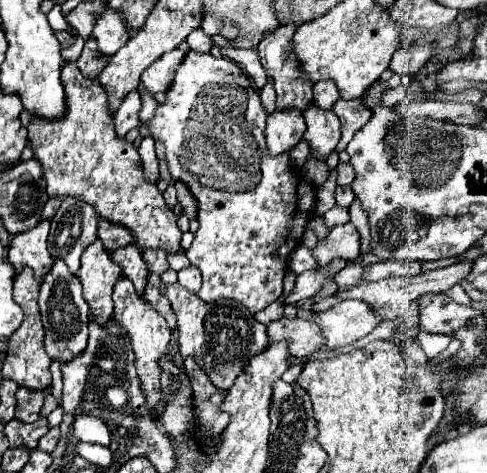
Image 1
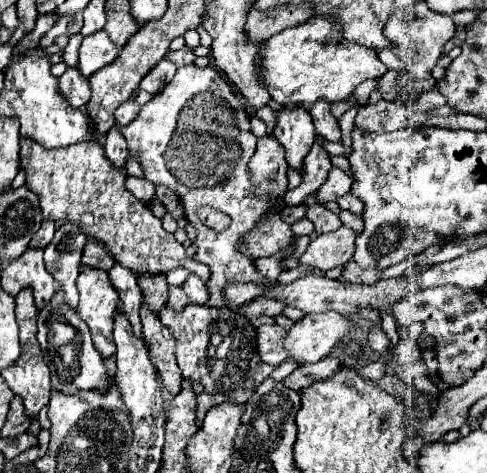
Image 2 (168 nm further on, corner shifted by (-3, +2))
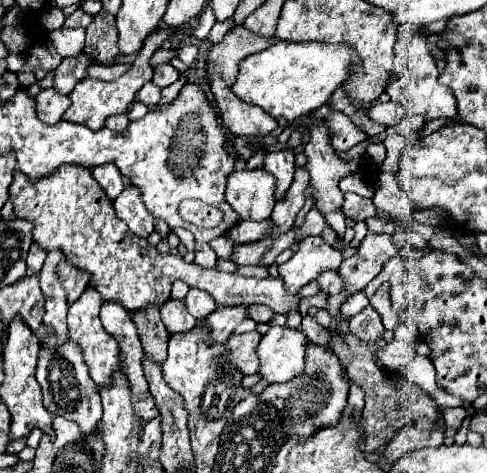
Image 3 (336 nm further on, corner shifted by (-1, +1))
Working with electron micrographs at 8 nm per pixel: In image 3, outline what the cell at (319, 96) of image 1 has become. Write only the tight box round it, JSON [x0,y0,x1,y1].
[303,121,363,238]

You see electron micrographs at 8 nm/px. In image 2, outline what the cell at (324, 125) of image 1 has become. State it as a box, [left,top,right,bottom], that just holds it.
[285,136,331,206]

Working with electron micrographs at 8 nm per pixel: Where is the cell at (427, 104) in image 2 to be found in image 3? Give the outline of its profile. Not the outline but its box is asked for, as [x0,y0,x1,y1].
[369,101,405,127]

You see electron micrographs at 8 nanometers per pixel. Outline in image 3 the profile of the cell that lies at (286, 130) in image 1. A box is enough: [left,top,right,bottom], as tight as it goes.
[225,169,275,221]

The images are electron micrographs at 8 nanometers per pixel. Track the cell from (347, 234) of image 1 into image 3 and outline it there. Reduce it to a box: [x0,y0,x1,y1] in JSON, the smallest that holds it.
[279,237,343,293]

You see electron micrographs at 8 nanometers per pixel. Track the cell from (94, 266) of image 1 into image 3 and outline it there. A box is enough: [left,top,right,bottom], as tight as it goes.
[67,289,121,391]

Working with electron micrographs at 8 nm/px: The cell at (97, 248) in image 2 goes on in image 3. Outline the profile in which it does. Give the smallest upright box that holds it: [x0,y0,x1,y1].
[57,263,87,305]

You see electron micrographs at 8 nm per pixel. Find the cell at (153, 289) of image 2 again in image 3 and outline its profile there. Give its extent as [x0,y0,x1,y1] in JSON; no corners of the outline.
[133,307,169,365]

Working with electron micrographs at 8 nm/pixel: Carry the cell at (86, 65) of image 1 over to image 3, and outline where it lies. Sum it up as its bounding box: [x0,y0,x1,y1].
[35,89,69,125]

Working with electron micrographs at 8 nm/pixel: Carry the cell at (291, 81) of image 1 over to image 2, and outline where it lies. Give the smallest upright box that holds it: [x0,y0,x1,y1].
[273,106,315,168]

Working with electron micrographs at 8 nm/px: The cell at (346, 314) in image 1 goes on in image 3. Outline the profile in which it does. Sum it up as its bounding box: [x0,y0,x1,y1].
[257,327,307,383]

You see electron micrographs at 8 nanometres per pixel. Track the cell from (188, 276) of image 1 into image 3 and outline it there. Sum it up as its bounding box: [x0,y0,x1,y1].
[185,289,217,321]

